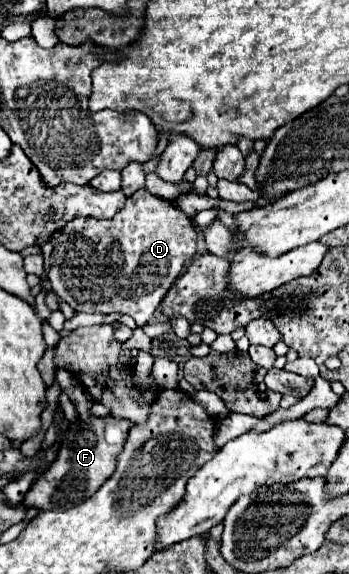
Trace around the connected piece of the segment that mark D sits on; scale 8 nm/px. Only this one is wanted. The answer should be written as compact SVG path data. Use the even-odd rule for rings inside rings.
M136 191L126 199L126 205L112 219L84 219L78 217L66 223L64 229L52 235L54 245L50 255L52 291L66 301L74 311L84 313L122 313L130 315L138 327L144 327L152 313L158 309L162 297L172 283L182 275L186 263L196 255L196 227L172 201L150 195L148 191Z

